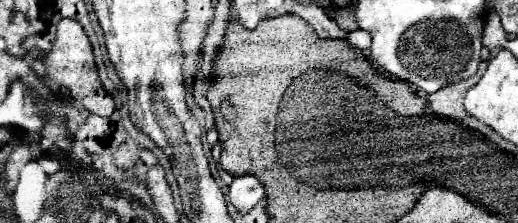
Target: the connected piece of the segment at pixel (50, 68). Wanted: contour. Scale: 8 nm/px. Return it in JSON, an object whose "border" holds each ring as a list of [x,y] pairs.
{"border":[[[62,19],[58,23],[58,33],[56,33],[56,41],[52,51],[44,57],[46,63],[46,73],[52,81],[56,81],[58,85],[66,87],[70,91],[70,97],[76,99],[78,103],[82,103],[84,109],[88,109],[90,113],[102,115],[102,117],[110,117],[116,109],[116,101],[110,93],[104,91],[102,81],[98,81],[98,69],[94,63],[94,53],[92,53],[92,45],[88,35],[84,33],[84,27],[74,21],[74,19]]]}

